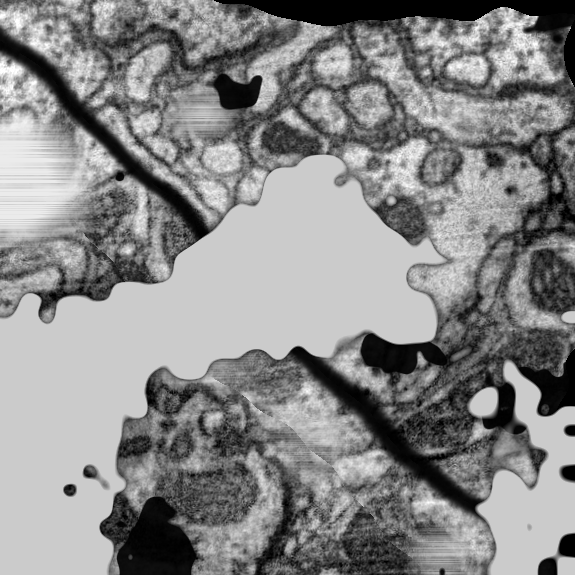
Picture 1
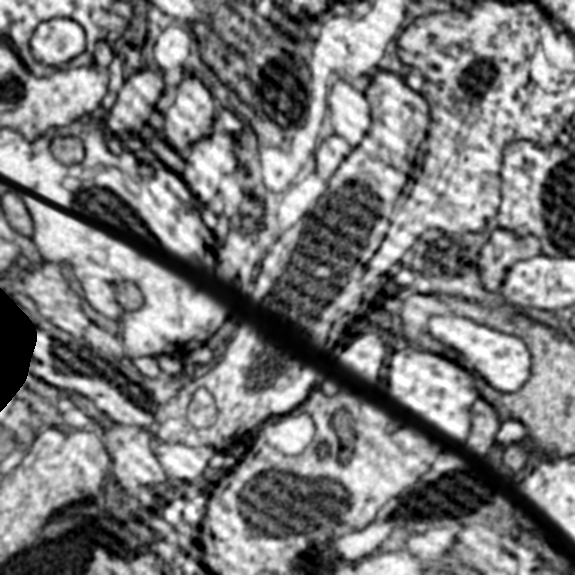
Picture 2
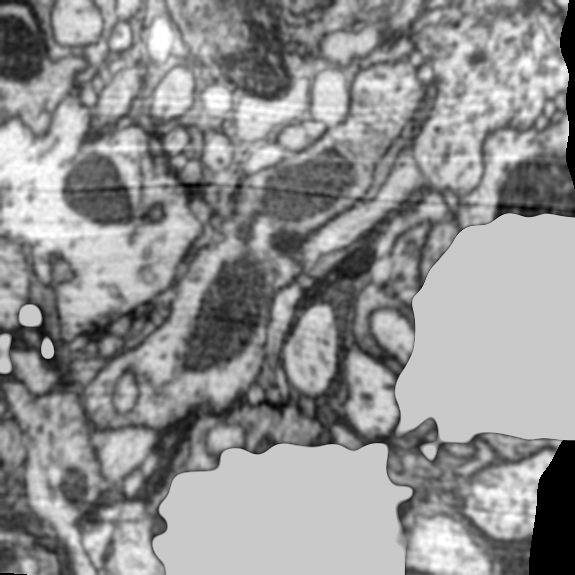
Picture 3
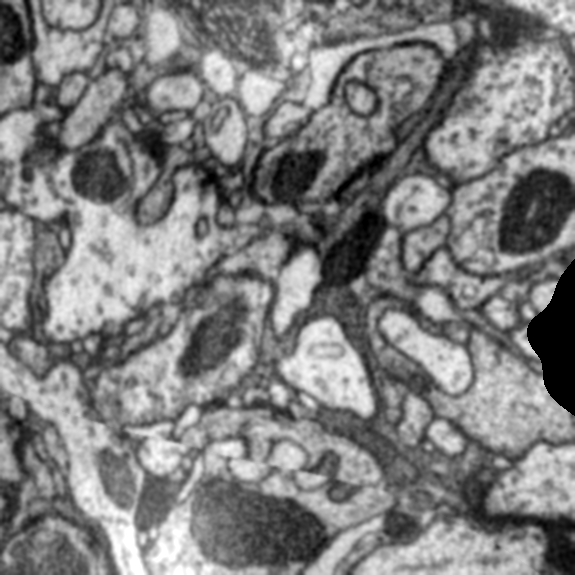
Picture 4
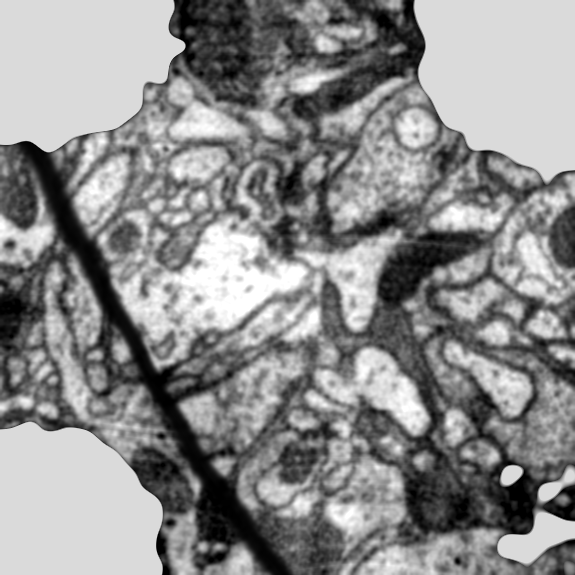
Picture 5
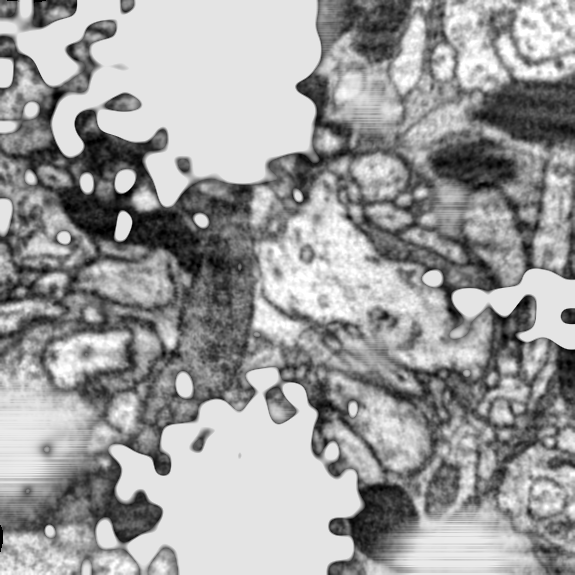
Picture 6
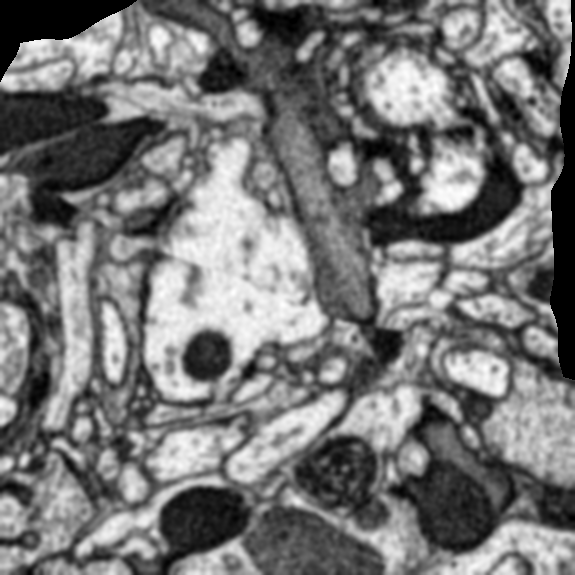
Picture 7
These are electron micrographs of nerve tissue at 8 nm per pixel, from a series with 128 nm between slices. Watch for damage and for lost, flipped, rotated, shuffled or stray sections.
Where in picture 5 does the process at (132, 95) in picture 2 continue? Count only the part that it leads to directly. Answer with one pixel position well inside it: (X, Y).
(91, 209)

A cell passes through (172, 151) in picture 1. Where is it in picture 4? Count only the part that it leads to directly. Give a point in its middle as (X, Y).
(289, 119)

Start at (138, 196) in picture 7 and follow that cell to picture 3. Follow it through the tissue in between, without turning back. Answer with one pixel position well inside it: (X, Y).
(174, 142)

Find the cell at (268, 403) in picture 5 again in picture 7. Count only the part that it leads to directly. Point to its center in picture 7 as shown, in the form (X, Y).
(191, 452)

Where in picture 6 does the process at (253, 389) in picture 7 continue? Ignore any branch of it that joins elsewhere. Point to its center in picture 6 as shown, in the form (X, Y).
(359, 367)

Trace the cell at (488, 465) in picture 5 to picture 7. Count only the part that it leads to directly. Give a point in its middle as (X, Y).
(471, 437)

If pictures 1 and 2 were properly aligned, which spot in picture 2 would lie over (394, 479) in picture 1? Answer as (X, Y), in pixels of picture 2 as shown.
(135, 462)

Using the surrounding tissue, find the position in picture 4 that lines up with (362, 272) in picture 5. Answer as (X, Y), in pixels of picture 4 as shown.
(303, 240)

